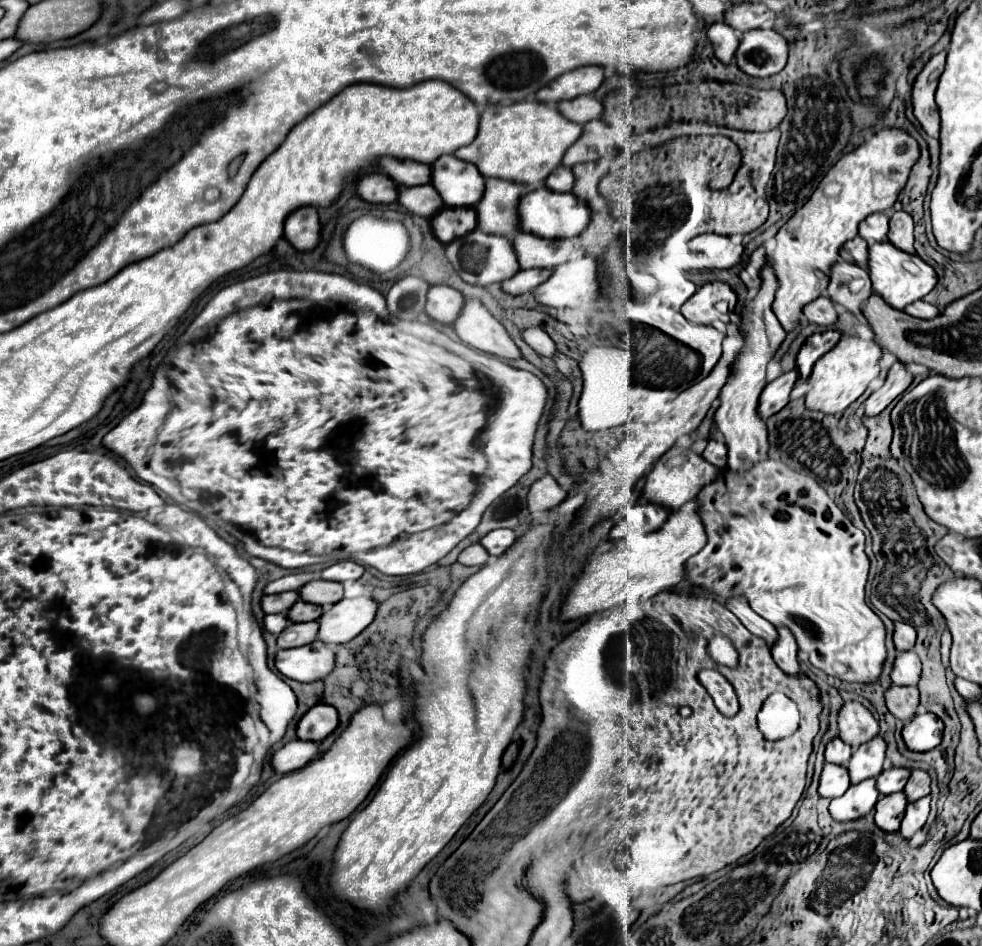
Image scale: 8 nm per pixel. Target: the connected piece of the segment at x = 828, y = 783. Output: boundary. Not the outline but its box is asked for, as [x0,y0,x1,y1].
[819,762,851,800]

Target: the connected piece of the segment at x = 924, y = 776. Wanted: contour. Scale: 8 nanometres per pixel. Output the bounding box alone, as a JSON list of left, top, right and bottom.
[905,770,931,802]

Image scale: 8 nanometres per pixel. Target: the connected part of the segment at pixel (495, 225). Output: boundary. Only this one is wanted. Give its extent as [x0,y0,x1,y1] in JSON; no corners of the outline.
[475,180,527,236]

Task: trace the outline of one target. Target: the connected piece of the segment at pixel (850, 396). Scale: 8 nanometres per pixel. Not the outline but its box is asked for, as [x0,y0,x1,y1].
[805,336,881,414]

